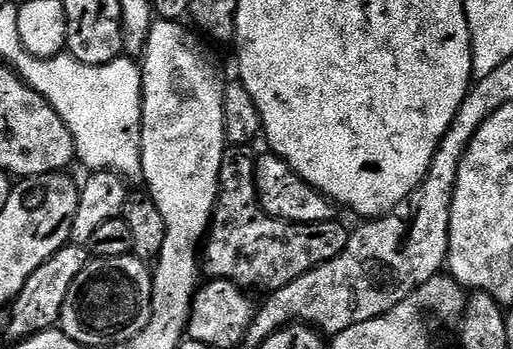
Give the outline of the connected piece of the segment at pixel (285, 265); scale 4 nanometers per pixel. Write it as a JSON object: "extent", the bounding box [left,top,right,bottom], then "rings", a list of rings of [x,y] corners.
{"extent":[201,153,349,293],"rings":[[[247,153],[223,156],[215,218],[201,251],[201,267],[211,279],[224,279],[244,289],[256,287],[262,293],[270,293],[289,285],[289,281],[297,281],[297,277],[305,277],[317,265],[333,261],[345,249],[349,231],[339,221],[301,225],[269,217],[255,196],[255,159],[243,154]]]}

